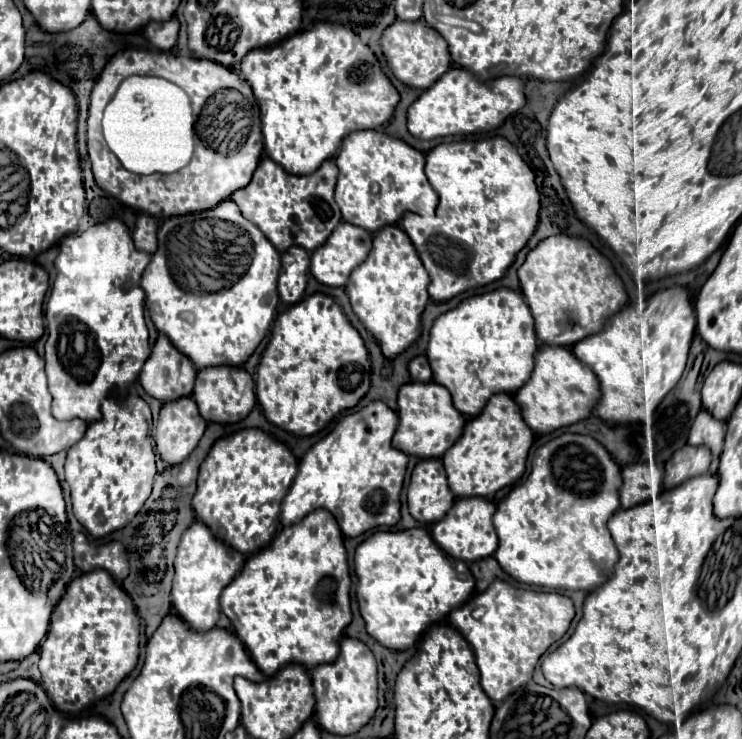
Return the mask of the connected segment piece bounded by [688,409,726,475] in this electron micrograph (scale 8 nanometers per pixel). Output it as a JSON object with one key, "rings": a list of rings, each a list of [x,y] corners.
{"rings":[[[702,409],[696,415],[696,419],[690,427],[690,433],[688,433],[688,443],[690,445],[706,445],[712,451],[712,455],[714,455],[712,467],[710,467],[712,475],[716,473],[716,467],[718,467],[718,457],[722,453],[724,433],[726,433],[726,423],[714,419],[706,409]]]}

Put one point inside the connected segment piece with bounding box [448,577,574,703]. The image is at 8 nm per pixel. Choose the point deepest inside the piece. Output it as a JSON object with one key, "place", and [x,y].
{"place":[519,625]}

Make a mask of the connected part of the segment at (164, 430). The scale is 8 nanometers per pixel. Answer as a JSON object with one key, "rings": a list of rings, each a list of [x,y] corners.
{"rings":[[[190,397],[164,403],[154,435],[160,457],[168,465],[182,463],[198,445],[204,429],[206,421]]]}

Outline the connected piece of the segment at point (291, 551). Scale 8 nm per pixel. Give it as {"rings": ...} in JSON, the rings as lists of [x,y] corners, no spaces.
{"rings":[[[316,509],[302,521],[282,527],[264,549],[252,553],[240,573],[224,587],[220,605],[260,671],[270,677],[288,663],[300,663],[306,665],[306,669],[312,669],[320,663],[332,663],[338,657],[344,627],[352,621],[350,585],[352,579],[346,563],[342,531],[330,511]]]}

